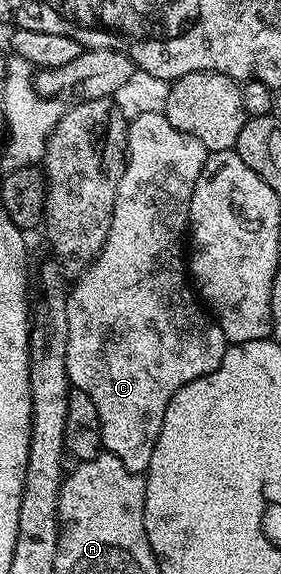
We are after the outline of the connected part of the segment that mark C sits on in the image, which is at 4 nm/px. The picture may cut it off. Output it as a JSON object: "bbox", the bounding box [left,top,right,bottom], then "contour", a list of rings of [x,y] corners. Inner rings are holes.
{"bbox":[67,112,229,475],"contour":[[[144,112],[141,116],[130,119],[127,123],[127,167],[121,176],[121,184],[117,184],[117,200],[113,204],[113,220],[109,224],[109,236],[105,240],[105,244],[101,248],[99,255],[91,261],[91,265],[74,279],[75,287],[70,287],[67,295],[67,323],[69,324],[69,336],[67,337],[67,374],[71,377],[71,385],[76,390],[85,392],[89,396],[89,400],[93,400],[93,405],[97,407],[97,416],[101,416],[101,436],[103,437],[103,449],[108,454],[117,456],[117,460],[121,460],[121,464],[125,464],[125,468],[129,468],[129,472],[134,474],[146,475],[149,468],[149,460],[153,460],[153,448],[157,444],[157,436],[161,432],[161,424],[165,420],[165,408],[169,408],[169,400],[173,400],[173,396],[185,384],[189,384],[193,380],[197,380],[206,374],[212,374],[216,368],[221,364],[221,360],[225,356],[227,347],[229,345],[227,337],[221,332],[221,328],[216,324],[215,319],[211,317],[210,313],[201,305],[200,299],[197,297],[196,291],[193,289],[192,283],[189,281],[189,266],[185,261],[185,246],[179,241],[184,241],[185,235],[189,230],[189,223],[187,217],[189,216],[189,204],[193,196],[193,188],[197,184],[197,176],[201,176],[201,168],[207,159],[208,150],[205,144],[201,144],[201,140],[197,140],[197,136],[189,136],[189,132],[181,132],[177,128],[173,128],[173,124],[169,124],[167,115],[164,113],[158,114],[157,112]]]}

